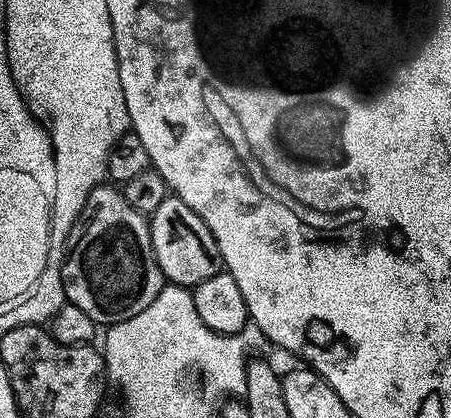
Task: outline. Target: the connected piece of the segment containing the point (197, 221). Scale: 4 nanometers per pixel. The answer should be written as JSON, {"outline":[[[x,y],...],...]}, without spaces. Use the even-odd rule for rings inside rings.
{"outline":[[[175,197],[164,199],[162,205],[152,211],[148,228],[154,245],[154,257],[169,284],[195,289],[224,267],[224,258],[218,249],[218,241],[214,241],[214,233],[210,233],[206,221],[202,221],[202,217],[198,217],[186,201]]]}

